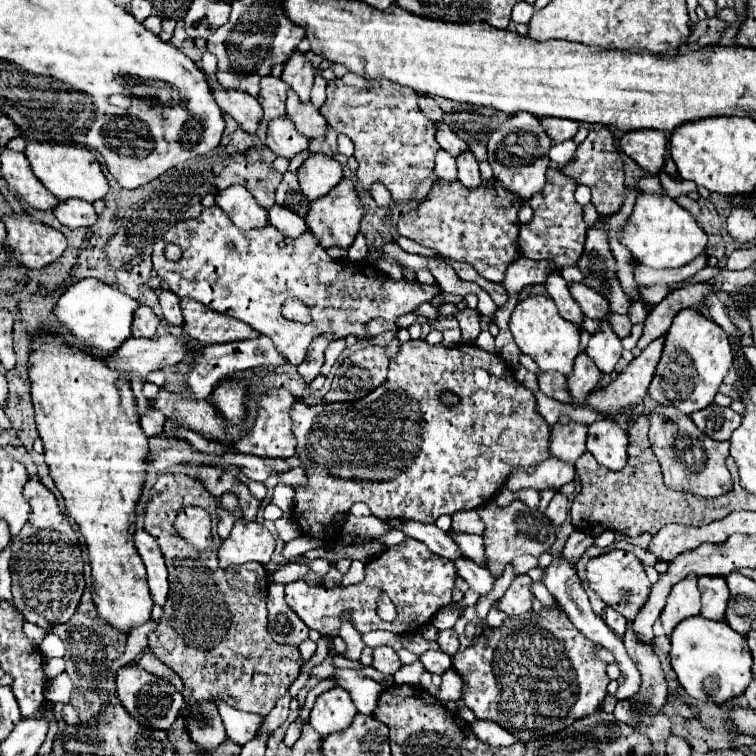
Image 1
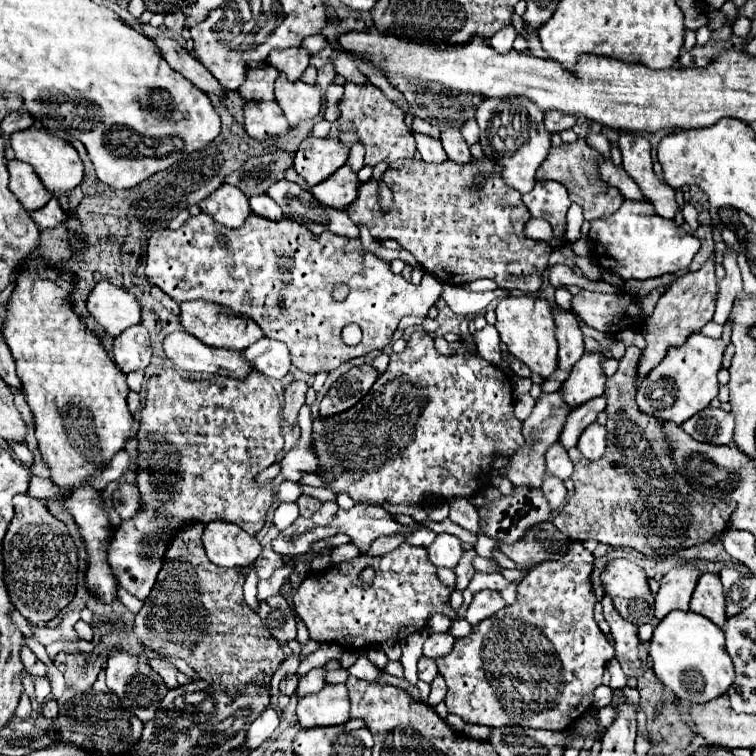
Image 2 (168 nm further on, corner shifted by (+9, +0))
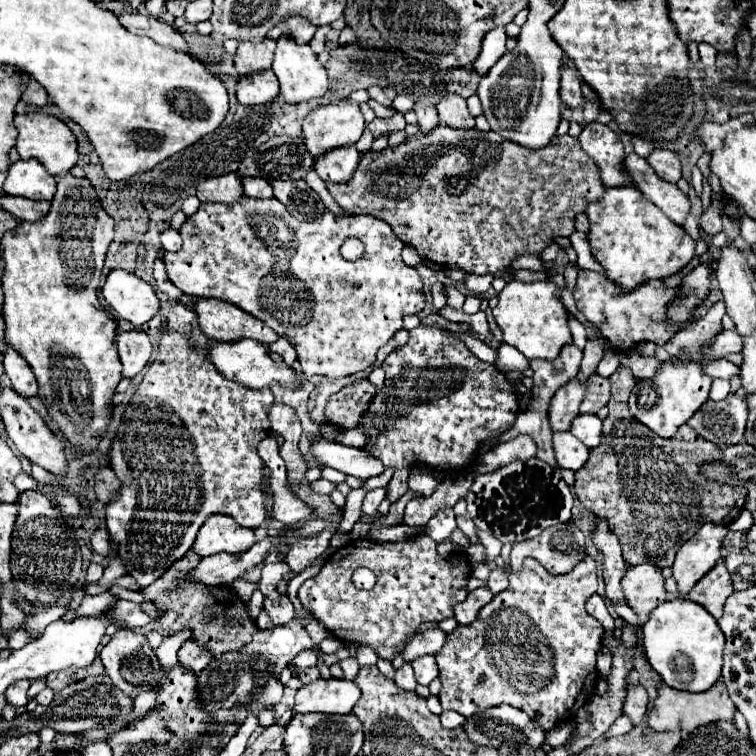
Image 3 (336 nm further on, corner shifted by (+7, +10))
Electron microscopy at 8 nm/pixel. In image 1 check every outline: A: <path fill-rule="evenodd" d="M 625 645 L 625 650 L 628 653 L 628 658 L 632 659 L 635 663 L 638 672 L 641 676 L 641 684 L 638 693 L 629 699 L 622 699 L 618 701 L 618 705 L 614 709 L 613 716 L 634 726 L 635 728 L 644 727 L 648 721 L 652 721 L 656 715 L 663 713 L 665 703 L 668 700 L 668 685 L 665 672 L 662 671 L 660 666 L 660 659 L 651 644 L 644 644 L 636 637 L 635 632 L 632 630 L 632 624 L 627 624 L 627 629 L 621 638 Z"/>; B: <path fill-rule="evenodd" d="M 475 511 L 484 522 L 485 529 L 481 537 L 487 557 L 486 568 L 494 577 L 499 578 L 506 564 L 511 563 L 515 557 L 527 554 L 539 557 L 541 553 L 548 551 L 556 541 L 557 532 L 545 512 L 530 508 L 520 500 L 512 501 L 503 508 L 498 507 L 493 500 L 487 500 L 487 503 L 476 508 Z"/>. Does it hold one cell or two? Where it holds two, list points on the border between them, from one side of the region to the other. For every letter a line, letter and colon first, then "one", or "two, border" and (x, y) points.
A: one
B: one

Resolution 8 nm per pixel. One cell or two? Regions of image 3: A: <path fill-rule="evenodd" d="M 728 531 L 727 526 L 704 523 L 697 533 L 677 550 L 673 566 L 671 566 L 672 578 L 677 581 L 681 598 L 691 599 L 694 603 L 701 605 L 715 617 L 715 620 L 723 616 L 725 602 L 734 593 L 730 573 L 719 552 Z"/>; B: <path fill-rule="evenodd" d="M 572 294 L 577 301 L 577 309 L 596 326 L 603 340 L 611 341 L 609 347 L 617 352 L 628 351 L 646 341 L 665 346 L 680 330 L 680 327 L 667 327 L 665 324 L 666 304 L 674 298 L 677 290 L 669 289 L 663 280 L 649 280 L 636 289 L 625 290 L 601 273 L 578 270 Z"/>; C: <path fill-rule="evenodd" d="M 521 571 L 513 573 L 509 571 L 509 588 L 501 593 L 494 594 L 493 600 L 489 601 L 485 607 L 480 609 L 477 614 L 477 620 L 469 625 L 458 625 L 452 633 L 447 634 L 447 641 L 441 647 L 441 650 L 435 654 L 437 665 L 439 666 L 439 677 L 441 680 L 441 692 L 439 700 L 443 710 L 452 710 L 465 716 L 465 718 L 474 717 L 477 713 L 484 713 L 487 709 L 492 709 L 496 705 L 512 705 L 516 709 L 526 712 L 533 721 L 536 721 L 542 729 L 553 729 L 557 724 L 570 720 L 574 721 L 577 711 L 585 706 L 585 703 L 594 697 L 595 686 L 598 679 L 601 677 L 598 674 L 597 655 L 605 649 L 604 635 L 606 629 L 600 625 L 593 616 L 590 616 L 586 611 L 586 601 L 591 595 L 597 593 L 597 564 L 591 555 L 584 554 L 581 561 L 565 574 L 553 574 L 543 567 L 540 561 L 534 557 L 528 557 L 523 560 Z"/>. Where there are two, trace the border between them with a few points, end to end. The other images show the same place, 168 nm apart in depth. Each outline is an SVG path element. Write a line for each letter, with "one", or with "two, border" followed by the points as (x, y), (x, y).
A: two, border (720, 558), (690, 589), (688, 597)
B: one
C: one

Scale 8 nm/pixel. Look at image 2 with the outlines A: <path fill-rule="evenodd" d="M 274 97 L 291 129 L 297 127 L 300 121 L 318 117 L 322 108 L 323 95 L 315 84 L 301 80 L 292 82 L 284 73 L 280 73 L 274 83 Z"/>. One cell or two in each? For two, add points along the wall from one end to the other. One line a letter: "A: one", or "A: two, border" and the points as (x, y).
A: one

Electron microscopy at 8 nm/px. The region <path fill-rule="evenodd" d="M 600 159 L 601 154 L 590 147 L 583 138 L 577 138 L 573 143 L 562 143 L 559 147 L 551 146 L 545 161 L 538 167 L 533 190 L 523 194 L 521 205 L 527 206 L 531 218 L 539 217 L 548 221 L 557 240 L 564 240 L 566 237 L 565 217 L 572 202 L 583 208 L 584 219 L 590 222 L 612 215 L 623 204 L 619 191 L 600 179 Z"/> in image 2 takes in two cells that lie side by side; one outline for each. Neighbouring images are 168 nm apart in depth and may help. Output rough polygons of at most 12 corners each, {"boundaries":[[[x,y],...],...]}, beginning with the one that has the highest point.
{"boundaries":[[[583,138],[551,146],[536,182],[564,185],[587,221],[623,204]],[[536,182],[523,194],[531,218],[548,221],[564,240],[565,217],[572,204],[564,185]]]}

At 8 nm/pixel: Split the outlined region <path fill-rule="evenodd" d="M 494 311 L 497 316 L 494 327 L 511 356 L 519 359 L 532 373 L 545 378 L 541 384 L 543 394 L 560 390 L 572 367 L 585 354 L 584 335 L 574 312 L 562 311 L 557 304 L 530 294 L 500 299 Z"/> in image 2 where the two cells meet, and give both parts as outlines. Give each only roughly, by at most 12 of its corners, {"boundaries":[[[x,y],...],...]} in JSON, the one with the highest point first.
{"boundaries":[[[508,296],[494,327],[511,356],[541,377],[558,366],[552,304]],[[552,308],[558,366],[541,384],[560,390],[585,354],[584,335],[572,310]]]}

